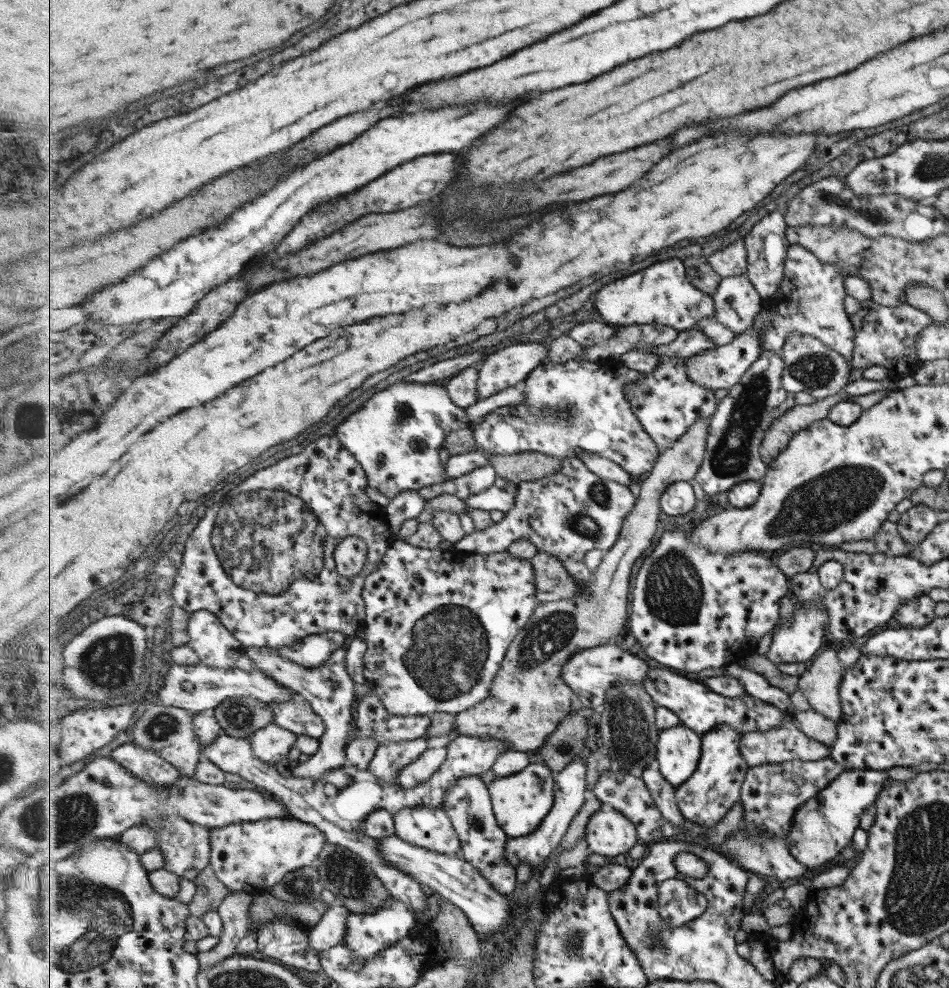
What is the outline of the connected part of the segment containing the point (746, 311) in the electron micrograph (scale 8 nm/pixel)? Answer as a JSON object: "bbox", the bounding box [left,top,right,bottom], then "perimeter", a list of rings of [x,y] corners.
{"bbox":[715,273,763,335],"perimeter":[[[747,273],[739,276],[722,277],[715,299],[715,318],[740,335],[755,322],[763,310],[763,298]]]}

